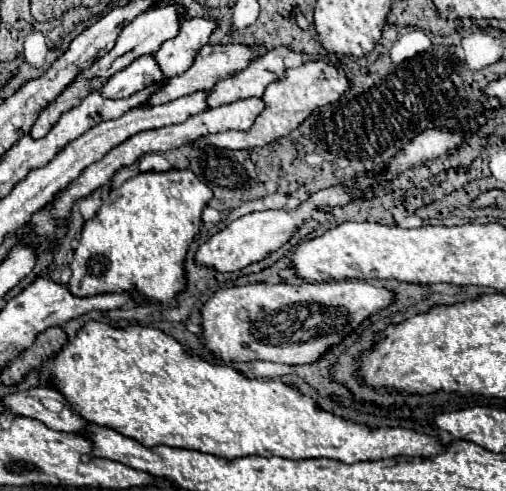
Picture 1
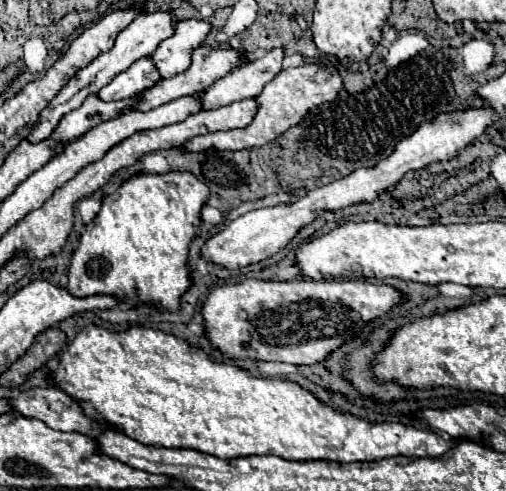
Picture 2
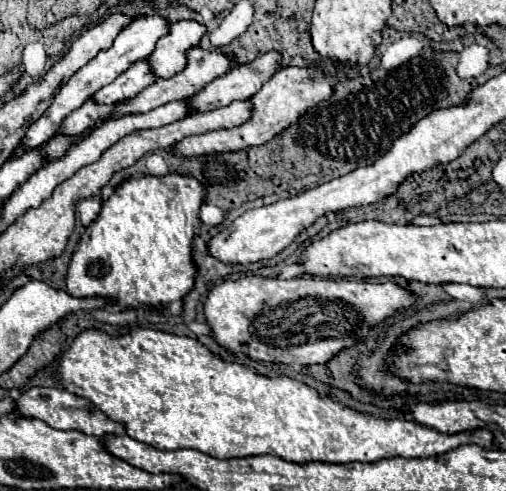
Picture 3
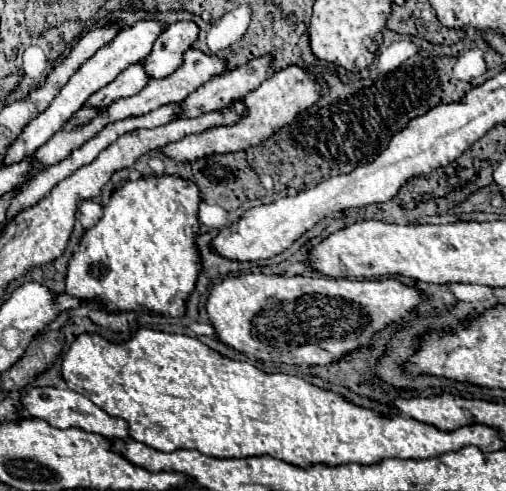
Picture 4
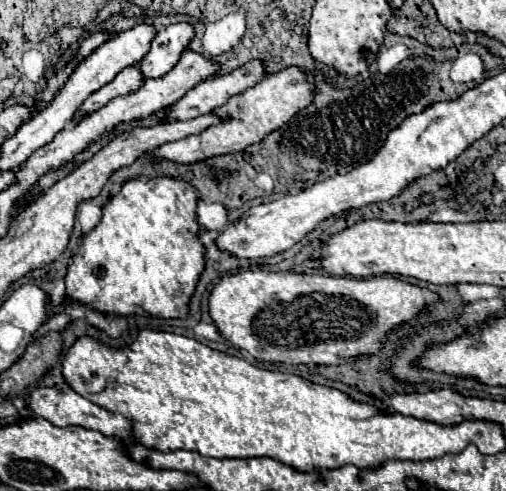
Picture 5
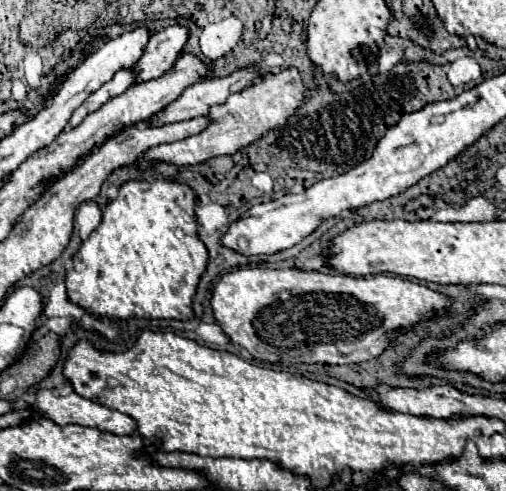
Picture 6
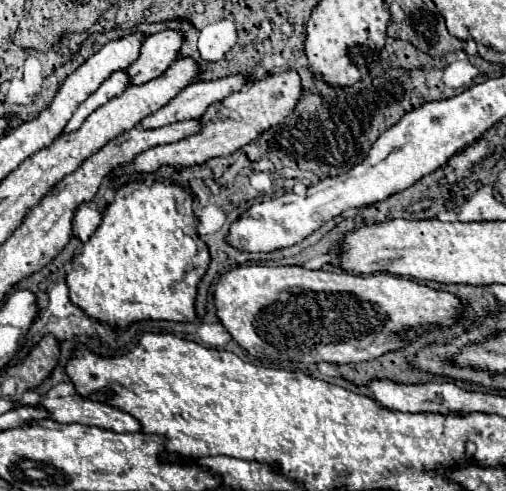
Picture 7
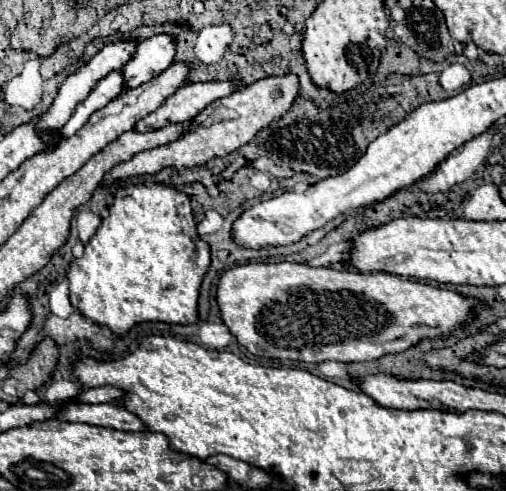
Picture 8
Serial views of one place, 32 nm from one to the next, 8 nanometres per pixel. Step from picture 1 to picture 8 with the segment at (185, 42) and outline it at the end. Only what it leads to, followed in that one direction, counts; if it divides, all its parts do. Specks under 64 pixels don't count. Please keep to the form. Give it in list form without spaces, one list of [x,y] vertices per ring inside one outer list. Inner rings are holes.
[[[156,34],[138,44],[134,58],[124,66],[124,86],[140,86],[160,76],[172,62],[178,42],[174,34]]]

